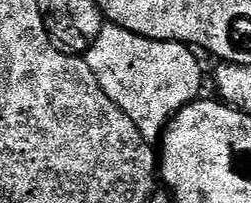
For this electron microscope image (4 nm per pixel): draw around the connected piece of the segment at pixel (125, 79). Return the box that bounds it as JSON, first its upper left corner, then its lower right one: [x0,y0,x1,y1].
[83,25,202,141]

